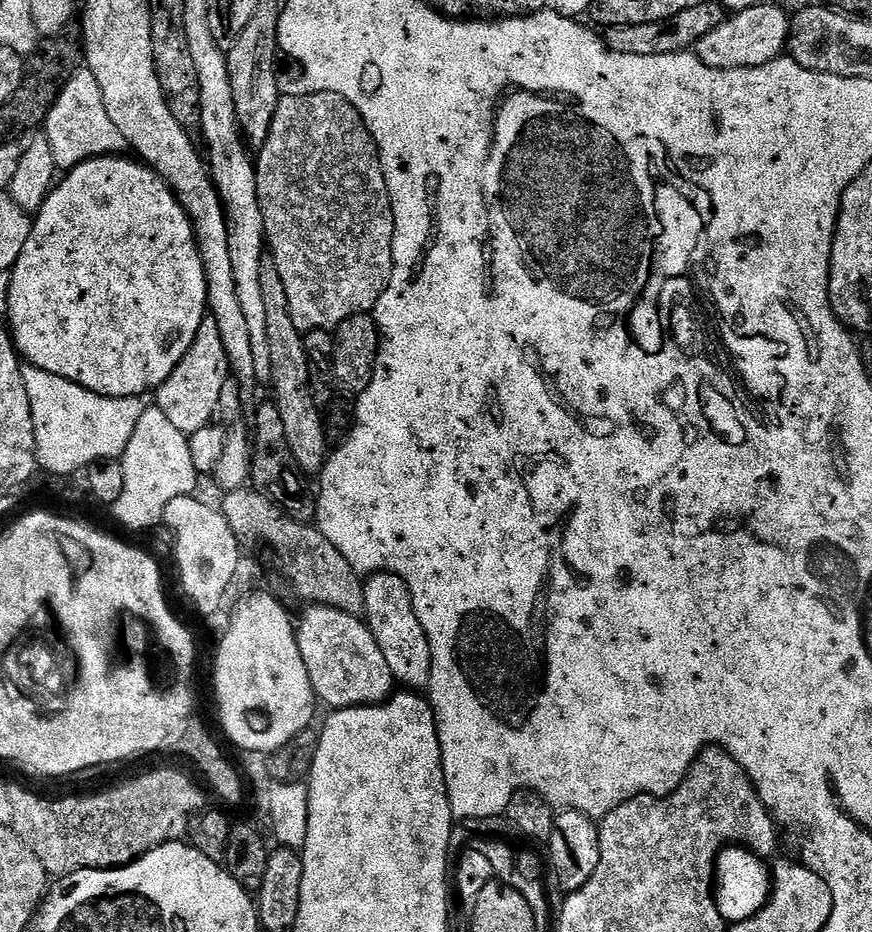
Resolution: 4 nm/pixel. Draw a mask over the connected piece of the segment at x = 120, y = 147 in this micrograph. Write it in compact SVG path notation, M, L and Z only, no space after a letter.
M81 68L59 94L44 123L57 169L71 170L94 157L119 155L127 149L125 136L106 111L102 88L92 71Z

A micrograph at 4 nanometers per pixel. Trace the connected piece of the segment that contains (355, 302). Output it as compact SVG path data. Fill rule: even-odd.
M305 91L303 95L281 95L274 118L270 122L270 134L255 157L258 206L262 206L266 248L274 258L278 278L282 278L282 286L286 286L286 302L290 306L290 318L294 318L294 326L302 334L314 330L335 330L354 315L371 313L376 307L378 298L382 298L382 294L387 290L392 277L392 247L394 246L392 199L380 165L380 152L376 148L376 139L370 134L362 114L358 114L356 107L338 94Z

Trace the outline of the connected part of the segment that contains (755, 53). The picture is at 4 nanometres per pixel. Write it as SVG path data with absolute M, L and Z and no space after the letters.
M758 2L753 8L741 8L733 11L717 28L710 30L706 38L702 38L694 46L695 56L706 66L718 70L738 70L739 68L753 68L766 66L766 62L774 62L785 55L788 46L788 26L790 16L773 2Z

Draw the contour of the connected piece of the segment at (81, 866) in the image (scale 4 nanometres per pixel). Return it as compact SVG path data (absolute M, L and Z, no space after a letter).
M156 768L93 796L43 800L12 782L8 784L14 806L10 827L30 846L49 877L69 876L87 868L122 868L158 846L187 837L188 824L205 807L197 784L176 768Z

